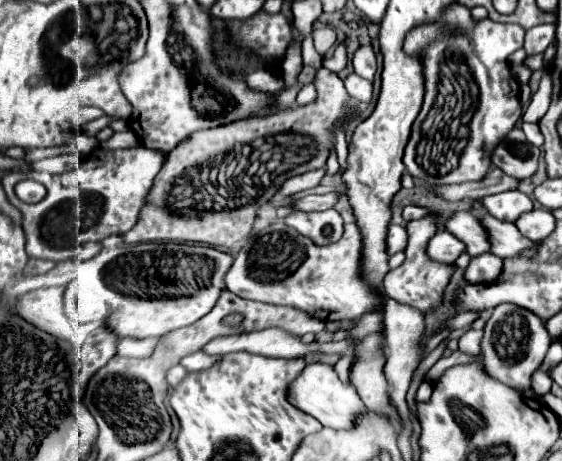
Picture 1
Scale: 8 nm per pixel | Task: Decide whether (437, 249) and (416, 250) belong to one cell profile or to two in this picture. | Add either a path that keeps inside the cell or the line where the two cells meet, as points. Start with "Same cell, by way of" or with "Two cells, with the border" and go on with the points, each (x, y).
Two cells, with the border (438, 231), (437, 234), (434, 234), (434, 237), (430, 238), (430, 241), (427, 243), (427, 255), (432, 260), (440, 262), (440, 264), (454, 265)

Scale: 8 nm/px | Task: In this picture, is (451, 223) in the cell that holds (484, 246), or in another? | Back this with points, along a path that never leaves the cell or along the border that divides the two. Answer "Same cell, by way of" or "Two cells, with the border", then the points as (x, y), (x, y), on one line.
Same cell, by way of (468, 233)

